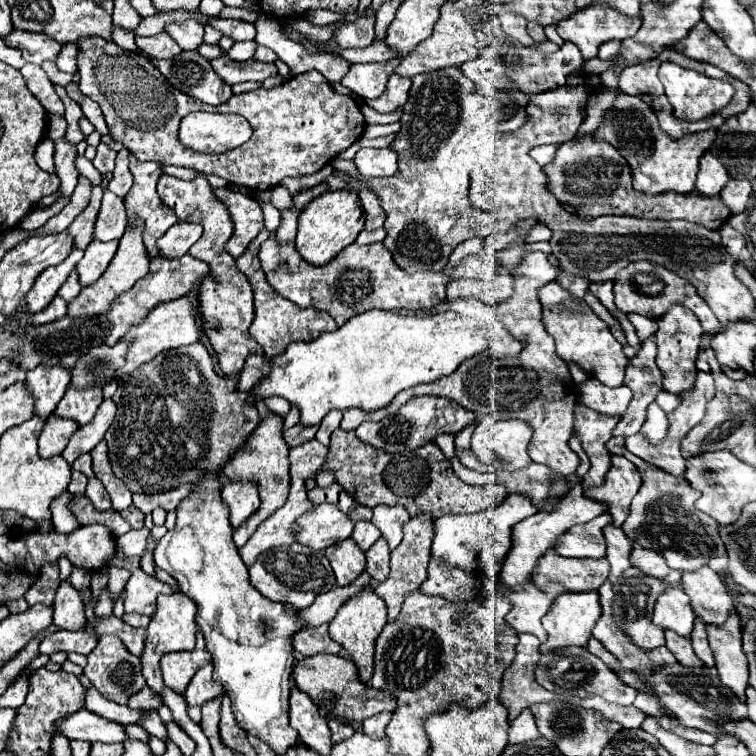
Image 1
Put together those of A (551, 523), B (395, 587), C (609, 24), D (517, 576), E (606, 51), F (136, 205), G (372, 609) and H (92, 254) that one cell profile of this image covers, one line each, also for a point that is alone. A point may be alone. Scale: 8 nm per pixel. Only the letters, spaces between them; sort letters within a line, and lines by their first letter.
A D
B
C
E
F
G
H

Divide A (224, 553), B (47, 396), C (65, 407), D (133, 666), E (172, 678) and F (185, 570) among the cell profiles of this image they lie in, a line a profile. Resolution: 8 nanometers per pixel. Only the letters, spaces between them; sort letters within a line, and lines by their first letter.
A F
B
C
D
E

